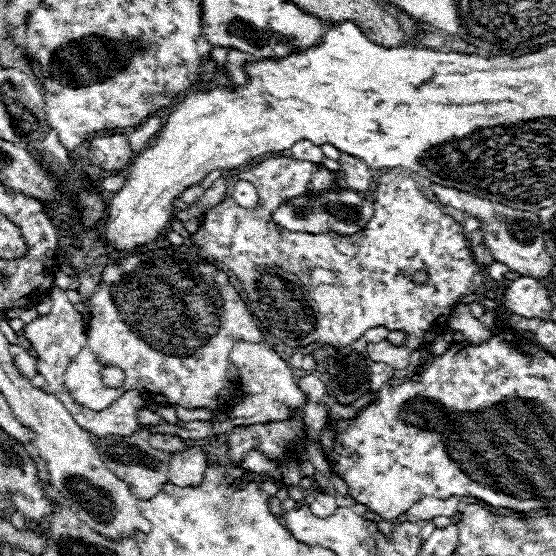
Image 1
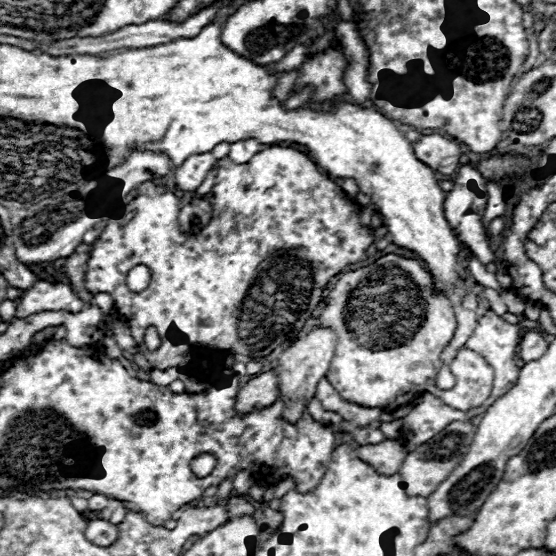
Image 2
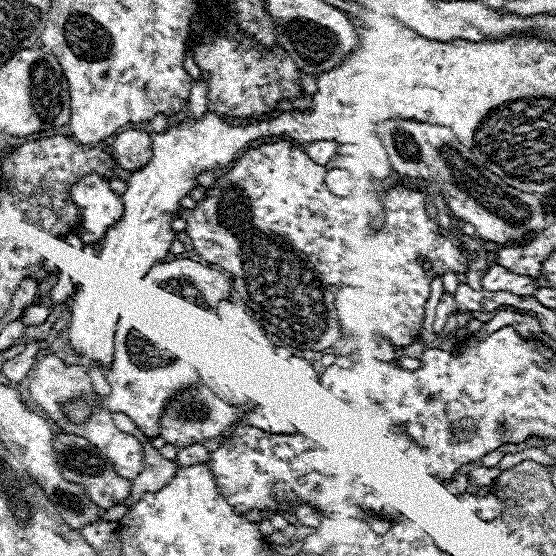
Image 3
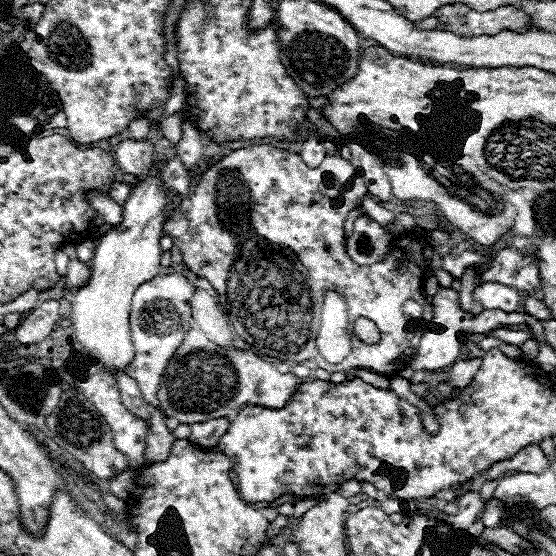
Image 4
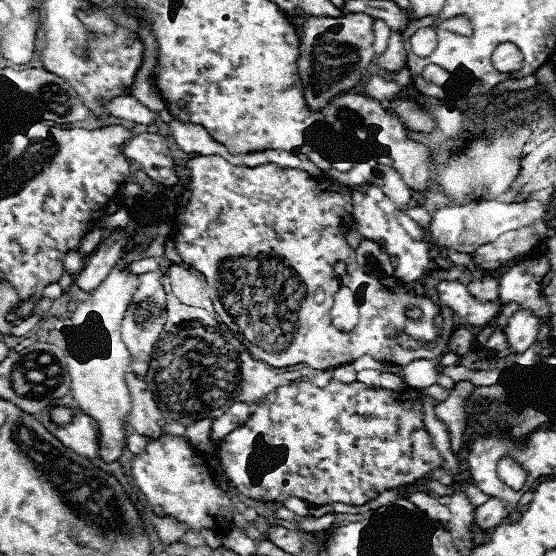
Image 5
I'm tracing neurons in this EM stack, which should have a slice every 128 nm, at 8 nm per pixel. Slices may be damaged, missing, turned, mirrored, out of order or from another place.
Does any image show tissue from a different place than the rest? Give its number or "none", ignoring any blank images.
none

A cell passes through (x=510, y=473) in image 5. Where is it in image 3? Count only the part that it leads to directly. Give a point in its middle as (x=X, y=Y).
(x=499, y=390)

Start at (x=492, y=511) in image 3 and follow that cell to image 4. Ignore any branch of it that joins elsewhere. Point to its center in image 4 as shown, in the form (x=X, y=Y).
(x=509, y=541)

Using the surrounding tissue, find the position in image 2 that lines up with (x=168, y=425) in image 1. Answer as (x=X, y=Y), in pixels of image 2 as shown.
(x=387, y=425)

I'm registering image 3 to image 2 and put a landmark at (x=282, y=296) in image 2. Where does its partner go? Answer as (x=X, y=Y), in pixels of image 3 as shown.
(x=284, y=287)

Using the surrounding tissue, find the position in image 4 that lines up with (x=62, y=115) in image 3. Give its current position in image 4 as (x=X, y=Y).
(x=51, y=125)

